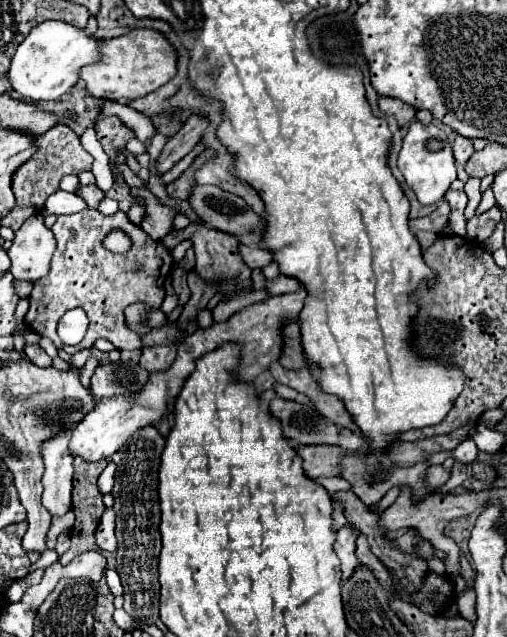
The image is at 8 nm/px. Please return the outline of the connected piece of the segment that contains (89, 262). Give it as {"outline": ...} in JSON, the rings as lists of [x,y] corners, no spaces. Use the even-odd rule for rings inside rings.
{"outline":[[[86,208],[76,214],[58,216],[52,226],[52,232],[58,242],[52,258],[52,268],[48,276],[34,282],[34,290],[28,298],[30,308],[24,316],[26,326],[38,336],[50,338],[56,348],[66,352],[91,348],[98,338],[110,340],[118,350],[138,350],[138,334],[128,328],[124,310],[134,302],[146,302],[154,310],[160,308],[164,300],[164,282],[174,264],[170,250],[160,240],[152,240],[138,224],[132,224],[122,210],[112,216],[104,216],[100,210]],[[112,228],[120,228],[130,238],[134,238],[134,246],[130,252],[120,256],[104,250],[102,238]],[[76,306],[86,310],[90,326],[80,344],[66,346],[56,334],[56,324],[68,308]]]}

